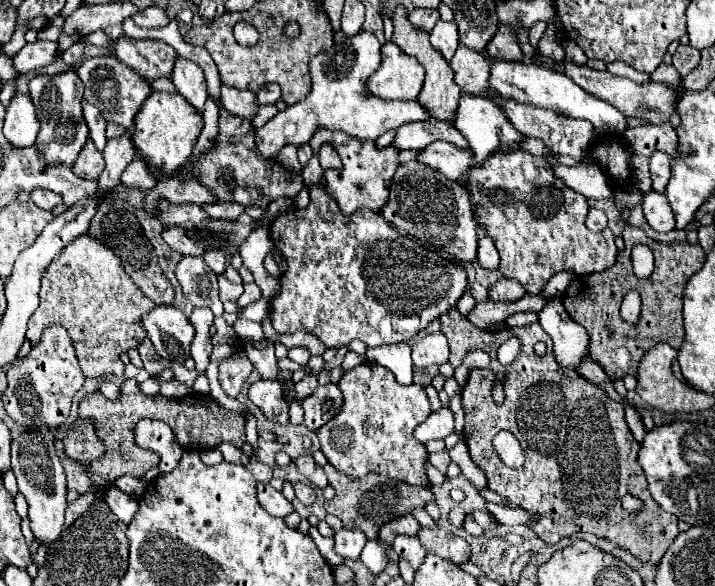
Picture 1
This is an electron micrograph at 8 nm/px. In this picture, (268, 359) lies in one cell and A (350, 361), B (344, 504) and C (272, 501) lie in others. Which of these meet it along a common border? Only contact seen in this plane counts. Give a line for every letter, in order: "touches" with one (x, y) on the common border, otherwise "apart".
A: apart
B: apart
C: apart

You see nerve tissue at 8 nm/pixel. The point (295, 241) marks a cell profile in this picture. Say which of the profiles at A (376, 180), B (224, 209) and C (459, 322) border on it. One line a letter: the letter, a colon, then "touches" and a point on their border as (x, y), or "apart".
A: touches (339, 205)
B: apart
C: touches (445, 312)

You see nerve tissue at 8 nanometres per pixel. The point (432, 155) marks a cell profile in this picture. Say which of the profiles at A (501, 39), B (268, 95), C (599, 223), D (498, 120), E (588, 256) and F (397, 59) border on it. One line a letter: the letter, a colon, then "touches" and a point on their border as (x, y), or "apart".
A: apart
B: apart
C: apart
D: touches (473, 153)
E: touches (467, 169)
F: apart

